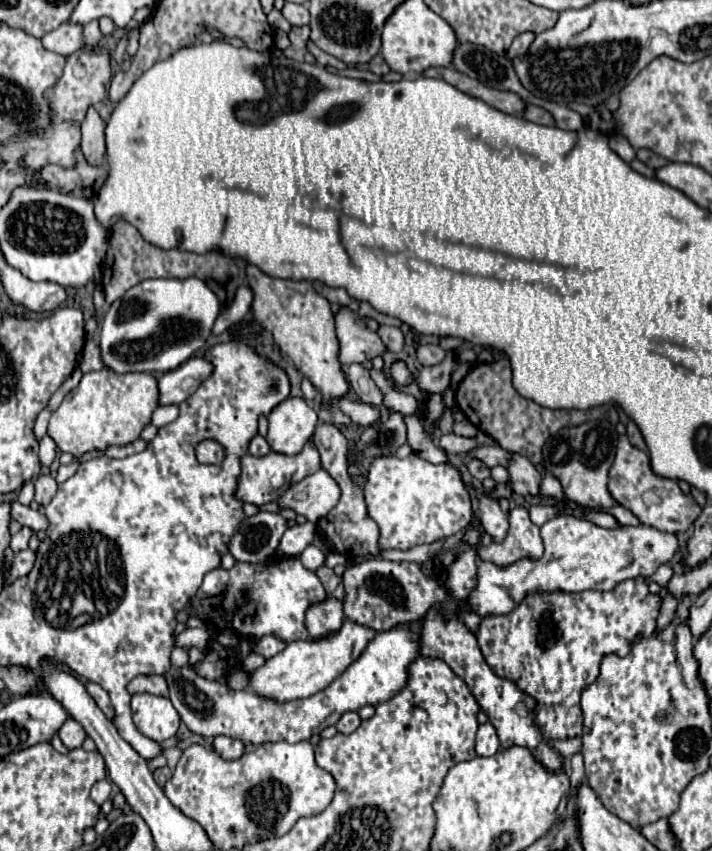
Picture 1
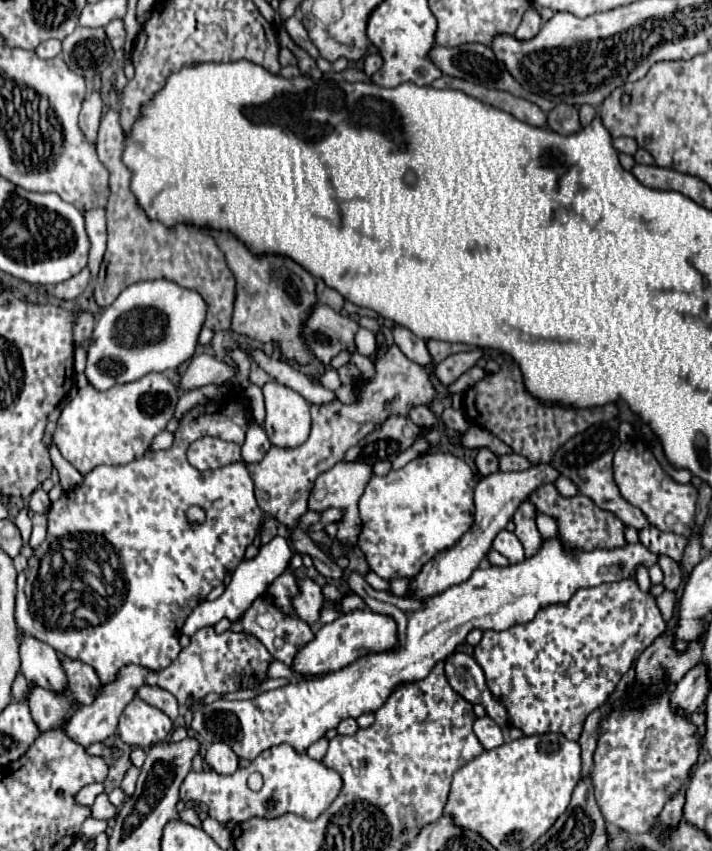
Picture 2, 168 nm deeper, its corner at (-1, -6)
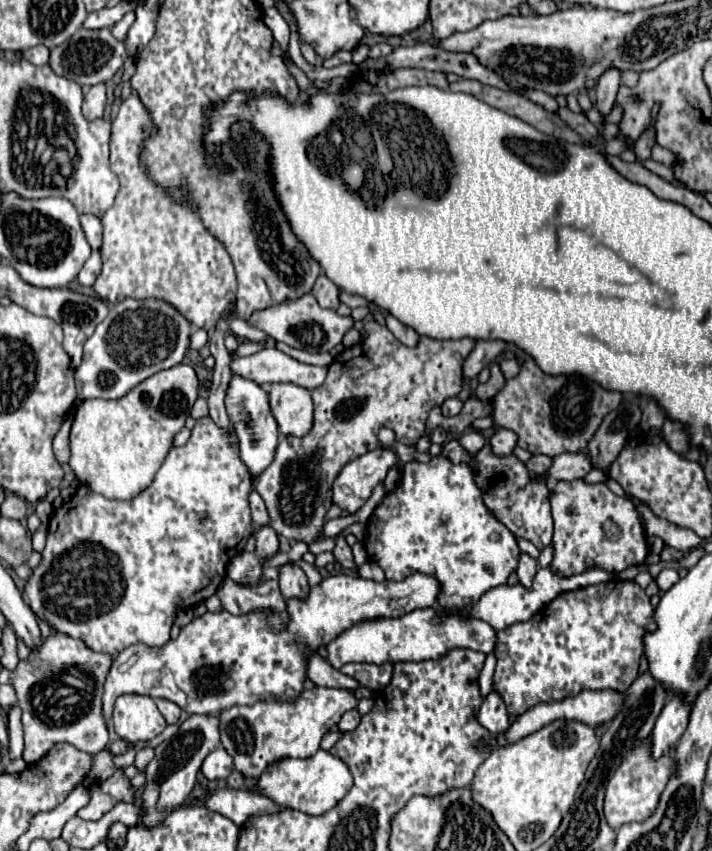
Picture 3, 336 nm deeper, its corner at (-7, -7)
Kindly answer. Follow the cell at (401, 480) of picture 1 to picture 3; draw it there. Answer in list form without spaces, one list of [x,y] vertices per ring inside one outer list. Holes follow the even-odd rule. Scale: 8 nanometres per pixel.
[[[433,456],[429,462],[409,462],[401,470],[397,488],[383,496],[373,510],[367,524],[367,554],[377,562],[387,580],[403,580],[415,572],[433,574],[443,586],[441,608],[467,608],[477,602],[487,590],[507,582],[509,574],[517,568],[519,548],[515,536],[487,510],[483,492],[475,484],[473,470],[467,462],[451,462],[447,456]]]

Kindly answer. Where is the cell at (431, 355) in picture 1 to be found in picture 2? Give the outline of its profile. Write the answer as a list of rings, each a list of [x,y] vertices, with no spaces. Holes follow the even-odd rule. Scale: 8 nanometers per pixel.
[[[395,325],[395,327],[393,327],[393,339],[395,339],[395,345],[397,345],[409,359],[413,359],[415,363],[419,363],[419,365],[429,365],[429,363],[431,363],[429,351],[427,351],[427,347],[425,347],[425,341],[419,339],[417,335],[413,335],[409,329]]]

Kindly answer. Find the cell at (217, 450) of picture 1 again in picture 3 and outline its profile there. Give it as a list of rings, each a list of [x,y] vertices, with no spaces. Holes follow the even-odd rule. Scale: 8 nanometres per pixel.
[[[367,322],[367,338],[363,336],[361,344],[355,348],[349,348],[341,352],[329,366],[327,380],[323,386],[313,390],[313,402],[315,402],[315,422],[307,436],[303,438],[281,438],[277,444],[277,452],[269,468],[255,480],[255,490],[265,500],[265,506],[271,516],[271,526],[279,536],[311,542],[317,540],[323,528],[323,516],[331,506],[331,484],[339,470],[355,460],[361,454],[367,454],[379,446],[377,432],[379,428],[387,426],[397,434],[397,440],[409,446],[415,446],[419,436],[425,432],[425,420],[429,410],[435,406],[441,406],[443,400],[453,398],[461,392],[461,364],[475,346],[475,340],[463,338],[463,340],[433,340],[427,336],[421,336],[419,344],[415,348],[403,346],[385,326],[373,322]]]

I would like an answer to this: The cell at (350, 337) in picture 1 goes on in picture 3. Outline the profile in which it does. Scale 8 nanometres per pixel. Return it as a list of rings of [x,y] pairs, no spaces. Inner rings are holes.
[[[305,294],[301,300],[289,300],[267,310],[259,310],[249,318],[249,324],[263,330],[267,336],[277,342],[285,342],[299,350],[309,352],[331,352],[337,344],[343,342],[343,336],[353,328],[351,316],[339,316],[335,310],[323,310],[311,294]]]

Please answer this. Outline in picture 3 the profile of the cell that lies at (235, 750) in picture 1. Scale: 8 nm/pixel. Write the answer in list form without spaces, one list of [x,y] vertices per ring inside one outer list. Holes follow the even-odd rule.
[[[217,746],[201,766],[207,780],[225,780],[233,772],[233,760],[223,746]]]

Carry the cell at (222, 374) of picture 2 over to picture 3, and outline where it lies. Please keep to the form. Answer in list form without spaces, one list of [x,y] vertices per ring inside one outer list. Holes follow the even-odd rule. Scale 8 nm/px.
[[[263,348],[253,356],[231,360],[231,374],[255,380],[259,386],[291,382],[307,390],[315,390],[325,382],[327,366],[301,364],[277,348]]]

